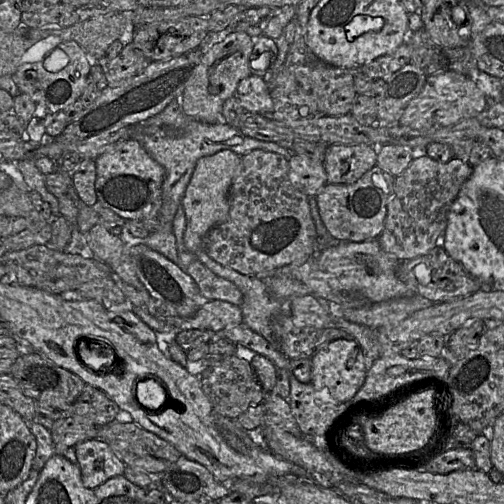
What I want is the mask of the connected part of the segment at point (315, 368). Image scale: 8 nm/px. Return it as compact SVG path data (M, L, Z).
M336 339L320 347L310 358L312 362L311 383L317 390L328 390L339 402L349 402L363 386L367 371L364 355L356 340Z

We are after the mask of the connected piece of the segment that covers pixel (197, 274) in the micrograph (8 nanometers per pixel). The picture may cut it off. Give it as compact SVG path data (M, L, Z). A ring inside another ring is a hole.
M197 258L187 266L186 272L193 278L206 300L222 300L241 306L243 295L239 288L231 281L214 274Z

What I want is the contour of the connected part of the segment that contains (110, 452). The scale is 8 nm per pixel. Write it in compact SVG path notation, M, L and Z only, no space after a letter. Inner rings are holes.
M87 439L74 449L87 488L95 490L109 479L124 475L125 463L105 441Z

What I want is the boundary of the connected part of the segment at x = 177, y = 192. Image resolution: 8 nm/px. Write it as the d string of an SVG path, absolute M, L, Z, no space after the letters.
M174 98L165 109L148 121L149 124L135 137L148 154L165 170L162 184L162 205L159 211L160 228L143 239L143 243L154 251L164 255L179 266L179 255L176 237L173 232L173 221L178 207L182 204L187 186L197 161L204 156L213 155L221 150L231 150L243 156L253 150L265 150L282 155L289 160L293 155L290 150L278 143L261 141L244 135L238 128L232 127L222 119L216 123L205 123L186 116L182 109L182 98Z

